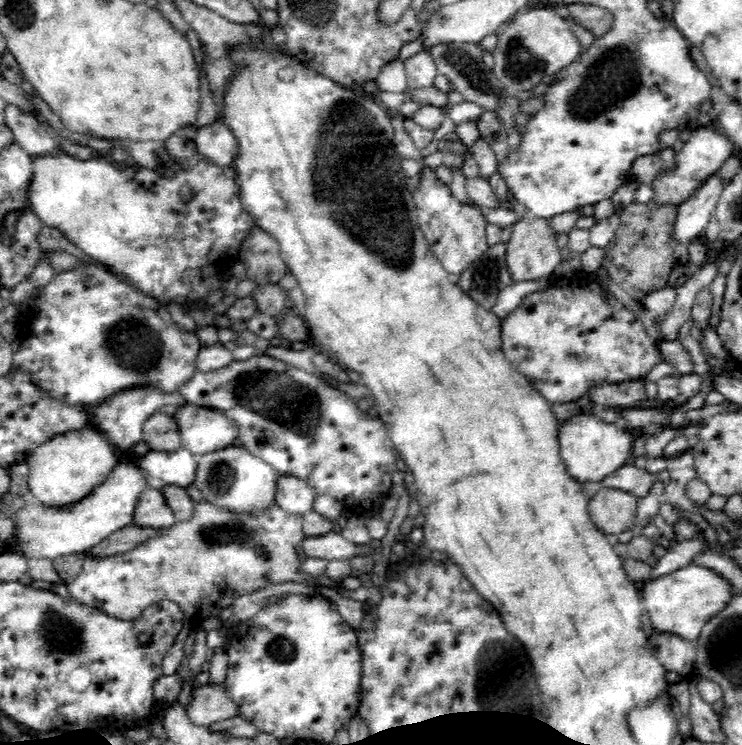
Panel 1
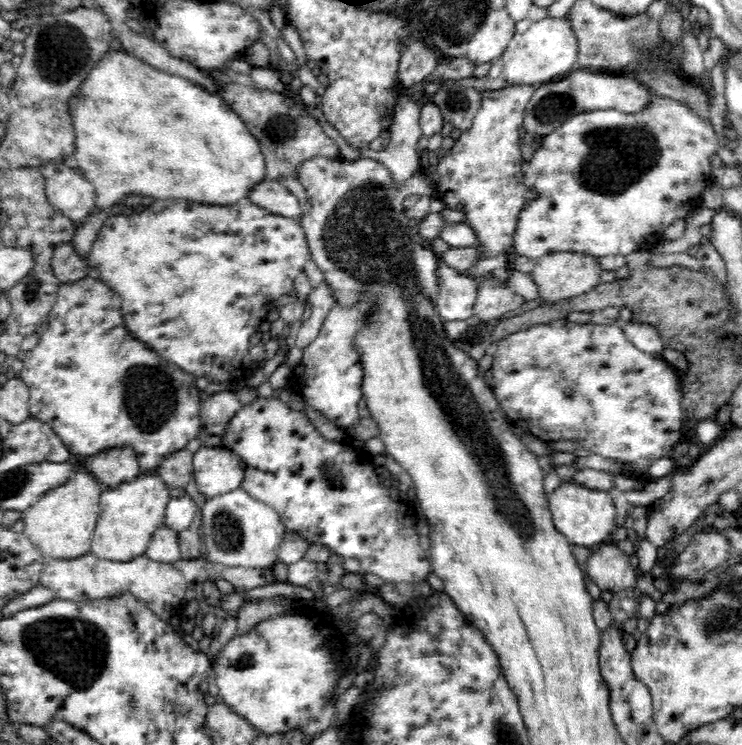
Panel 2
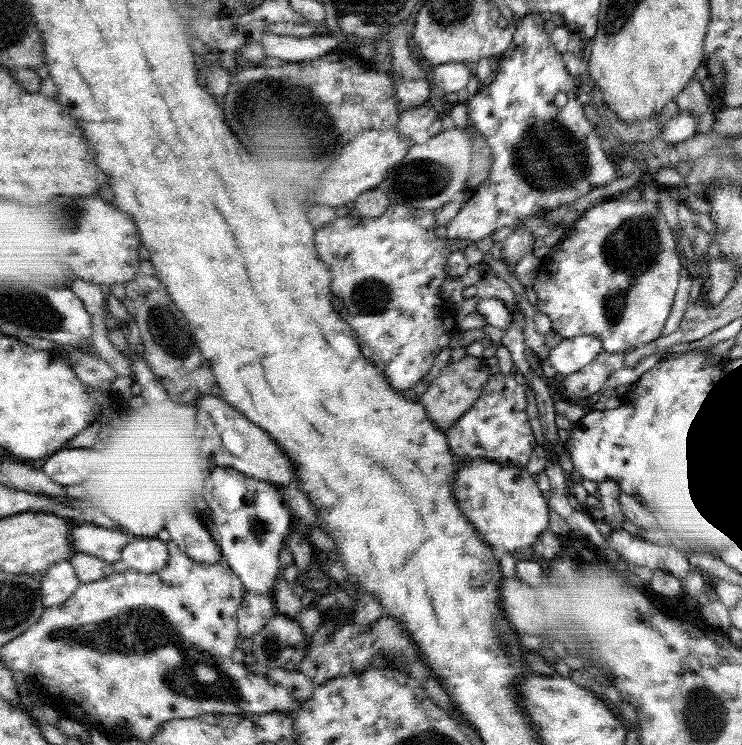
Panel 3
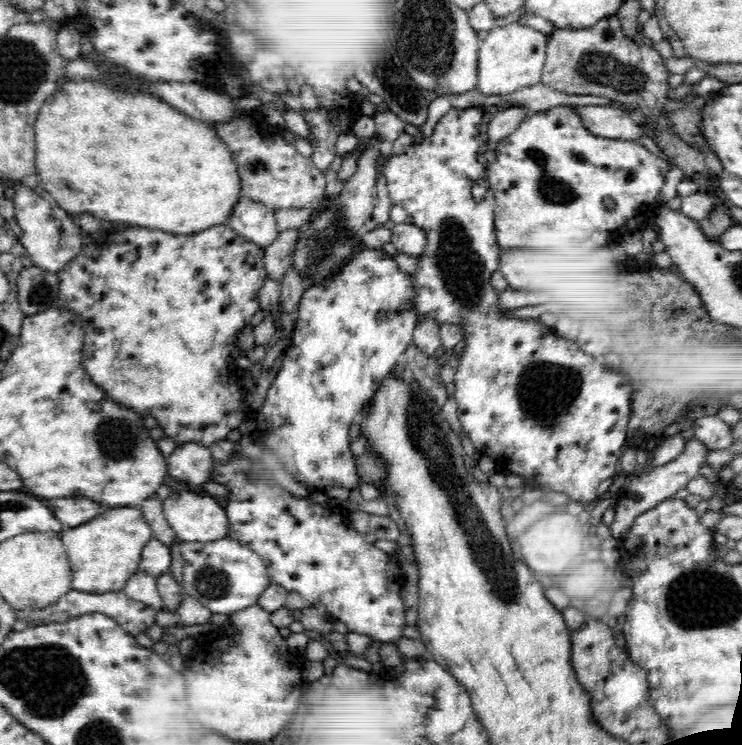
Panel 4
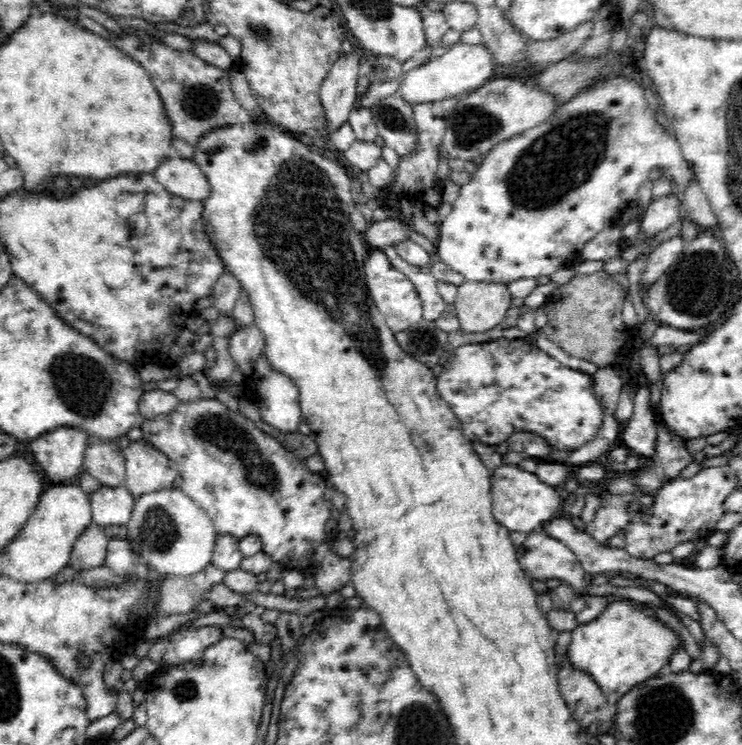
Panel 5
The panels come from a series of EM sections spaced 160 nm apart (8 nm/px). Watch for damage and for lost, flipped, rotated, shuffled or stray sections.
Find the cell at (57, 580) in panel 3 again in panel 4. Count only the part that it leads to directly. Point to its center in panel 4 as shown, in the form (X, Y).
(141, 588)

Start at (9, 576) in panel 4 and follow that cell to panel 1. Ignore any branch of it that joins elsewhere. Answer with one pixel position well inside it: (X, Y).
(66, 469)

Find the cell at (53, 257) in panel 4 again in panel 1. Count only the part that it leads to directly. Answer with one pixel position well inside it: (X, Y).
(27, 129)

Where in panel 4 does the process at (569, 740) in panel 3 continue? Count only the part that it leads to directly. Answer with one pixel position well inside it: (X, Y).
(696, 626)

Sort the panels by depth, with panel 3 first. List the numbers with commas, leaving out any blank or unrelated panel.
3, 1, 5, 2, 4

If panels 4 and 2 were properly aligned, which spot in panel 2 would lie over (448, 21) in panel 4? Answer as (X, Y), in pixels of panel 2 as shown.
(489, 6)

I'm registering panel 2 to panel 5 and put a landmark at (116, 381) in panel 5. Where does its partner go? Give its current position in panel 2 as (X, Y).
(183, 383)

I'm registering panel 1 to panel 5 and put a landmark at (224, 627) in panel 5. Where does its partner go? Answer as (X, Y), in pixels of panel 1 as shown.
(305, 579)

